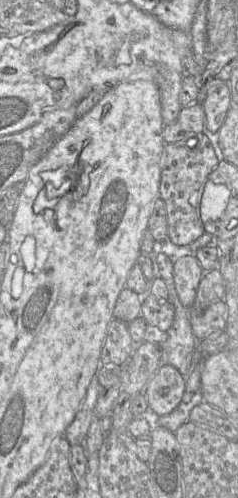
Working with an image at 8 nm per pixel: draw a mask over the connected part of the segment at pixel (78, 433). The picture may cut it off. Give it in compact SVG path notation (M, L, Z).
M94 376L87 388L87 393L72 423L67 427L65 436L71 446L82 444L86 439L100 392L104 389L96 376Z

